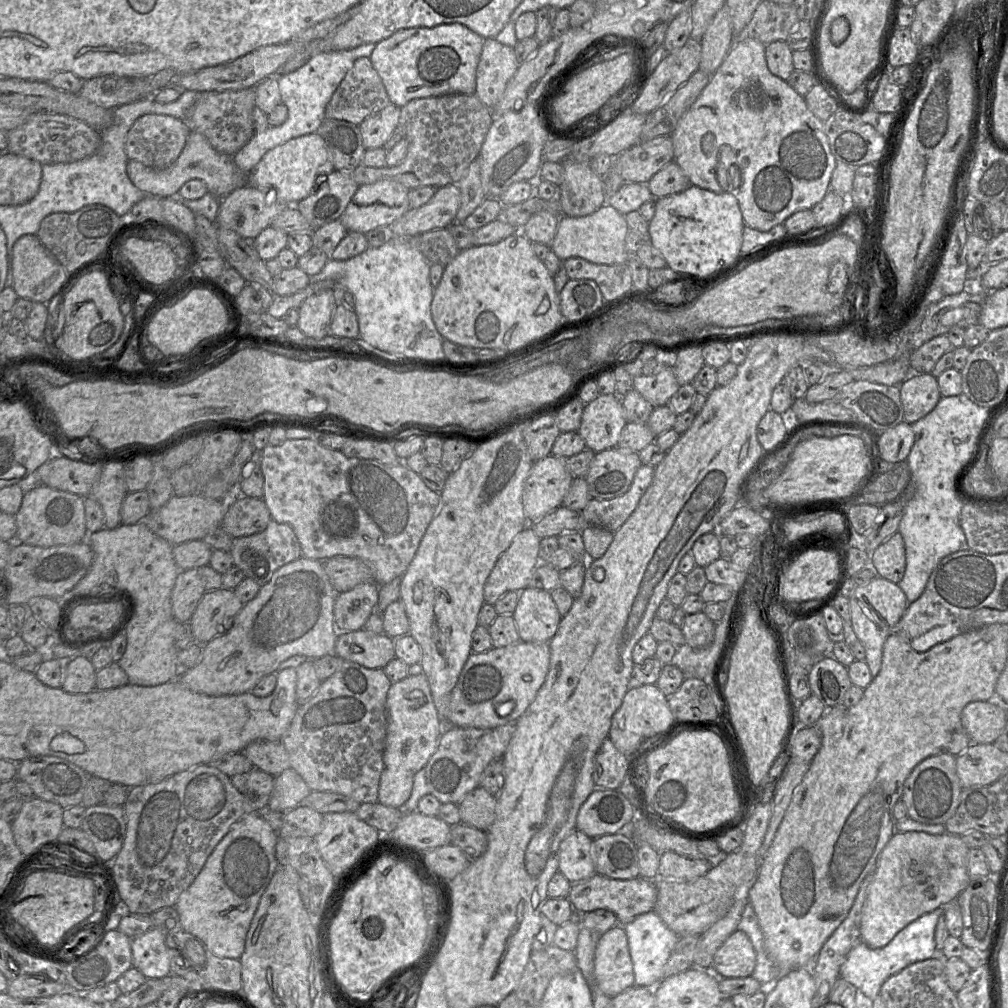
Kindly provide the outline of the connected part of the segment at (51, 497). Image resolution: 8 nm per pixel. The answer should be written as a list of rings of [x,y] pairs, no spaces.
[[[40,485],[24,493],[21,506],[15,514],[15,542],[30,546],[51,547],[81,542],[86,525],[83,497]]]

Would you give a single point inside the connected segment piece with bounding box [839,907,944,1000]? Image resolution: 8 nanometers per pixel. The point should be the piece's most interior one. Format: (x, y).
(867, 969)

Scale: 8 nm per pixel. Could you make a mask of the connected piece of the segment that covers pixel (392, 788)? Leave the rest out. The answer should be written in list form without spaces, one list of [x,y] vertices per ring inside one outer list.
[[[425,674],[408,676],[391,685],[386,699],[386,740],[378,803],[401,809],[409,800],[415,774],[426,767],[436,752],[444,723],[439,719]]]

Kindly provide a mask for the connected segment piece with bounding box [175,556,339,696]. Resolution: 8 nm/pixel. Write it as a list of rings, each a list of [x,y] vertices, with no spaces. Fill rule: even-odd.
[[[303,556],[277,569],[271,579],[260,586],[257,595],[245,603],[230,626],[202,646],[199,662],[179,678],[186,688],[209,696],[237,695],[249,692],[264,676],[273,673],[281,662],[293,656],[315,660],[334,655],[337,637],[334,624],[336,591],[324,570],[323,562]]]

